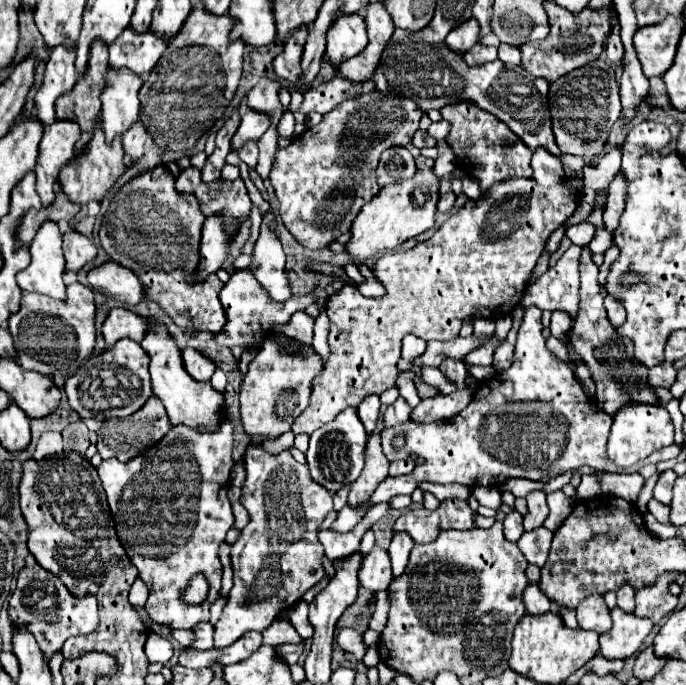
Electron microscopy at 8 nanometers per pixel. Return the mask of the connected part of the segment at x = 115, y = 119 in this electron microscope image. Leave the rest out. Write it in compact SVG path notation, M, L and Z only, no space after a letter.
M107 67L105 89L101 91L101 125L107 141L123 135L139 119L139 89L143 77L129 69Z

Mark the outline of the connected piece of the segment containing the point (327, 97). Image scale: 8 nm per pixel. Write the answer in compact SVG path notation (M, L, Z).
M333 77L329 83L323 83L317 89L309 89L309 91L303 93L305 101L303 101L301 109L295 113L295 117L301 119L301 117L309 115L311 111L323 115L323 113L331 111L333 107L341 105L343 101L357 99L359 95L371 93L371 91L375 91L375 83L373 81L367 81L363 85L351 85L349 81Z

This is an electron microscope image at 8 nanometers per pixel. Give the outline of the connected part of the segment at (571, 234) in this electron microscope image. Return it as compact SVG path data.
M587 222L570 226L565 231L565 235L570 238L573 244L581 246L588 245L595 233L595 227Z

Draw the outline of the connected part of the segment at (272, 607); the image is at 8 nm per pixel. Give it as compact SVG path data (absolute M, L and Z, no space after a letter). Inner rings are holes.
M249 443L245 449L245 469L247 479L243 483L241 503L249 511L251 521L241 531L239 539L231 547L233 563L233 589L229 591L229 601L223 609L221 619L215 623L215 649L223 649L235 643L247 631L263 631L275 621L277 615L287 613L291 605L301 601L305 591L321 581L325 569L321 565L323 545L317 539L317 531L325 521L327 513L333 509L333 497L327 489L313 481L307 465L301 465L293 459L291 451L285 449L277 455L267 453L261 443Z

